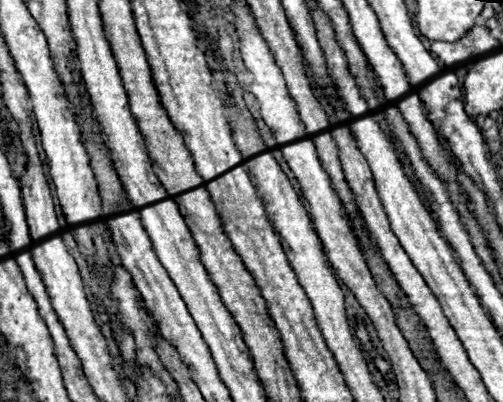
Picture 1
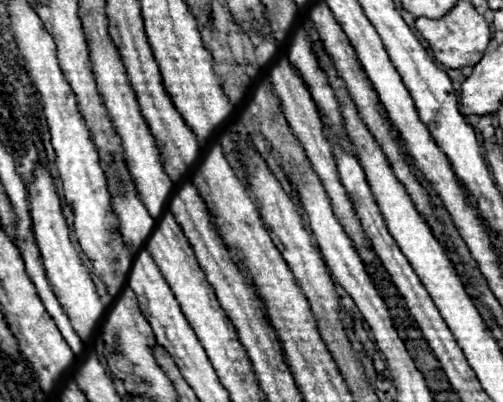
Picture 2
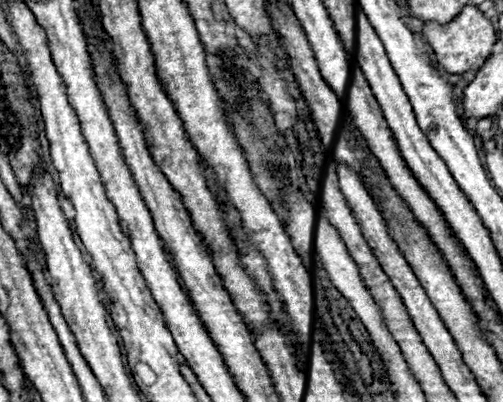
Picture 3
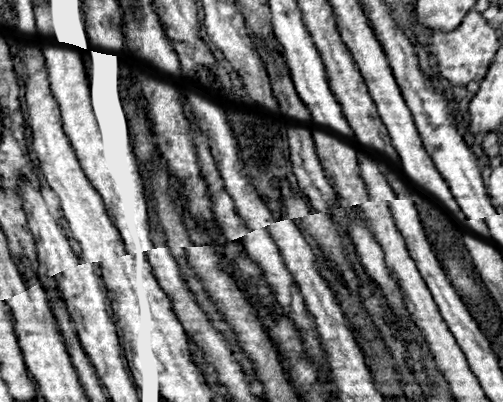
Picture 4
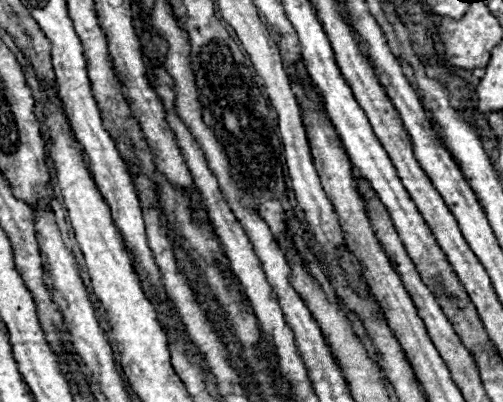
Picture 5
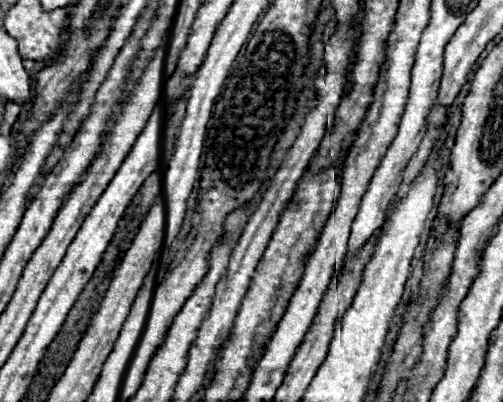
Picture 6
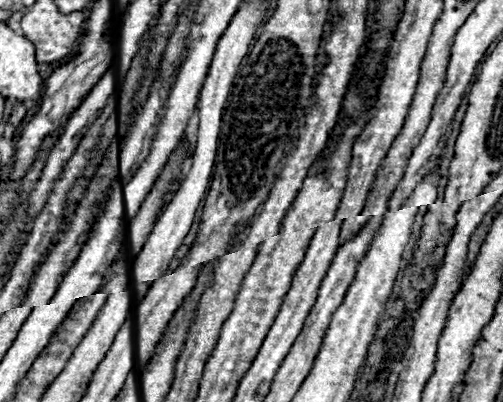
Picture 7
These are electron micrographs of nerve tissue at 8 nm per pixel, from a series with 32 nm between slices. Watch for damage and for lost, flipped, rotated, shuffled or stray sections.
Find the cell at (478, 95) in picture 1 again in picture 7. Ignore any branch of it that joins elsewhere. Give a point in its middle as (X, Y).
(11, 58)

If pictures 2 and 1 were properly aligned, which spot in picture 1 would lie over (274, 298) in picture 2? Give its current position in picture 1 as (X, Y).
(278, 298)

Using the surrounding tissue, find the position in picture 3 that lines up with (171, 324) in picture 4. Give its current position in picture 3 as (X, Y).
(163, 335)

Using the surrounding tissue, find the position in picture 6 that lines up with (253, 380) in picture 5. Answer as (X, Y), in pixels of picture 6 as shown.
(242, 371)

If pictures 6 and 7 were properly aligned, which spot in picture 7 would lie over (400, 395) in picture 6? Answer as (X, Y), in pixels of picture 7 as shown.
(390, 390)

